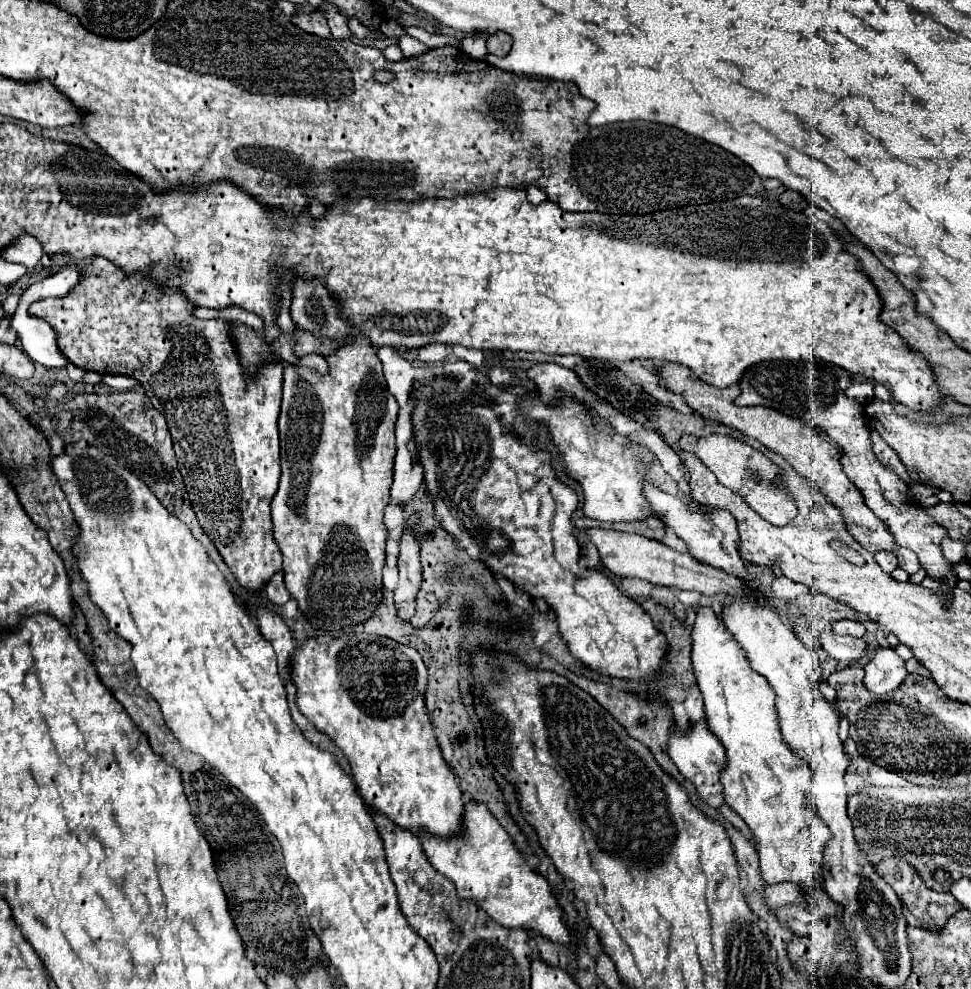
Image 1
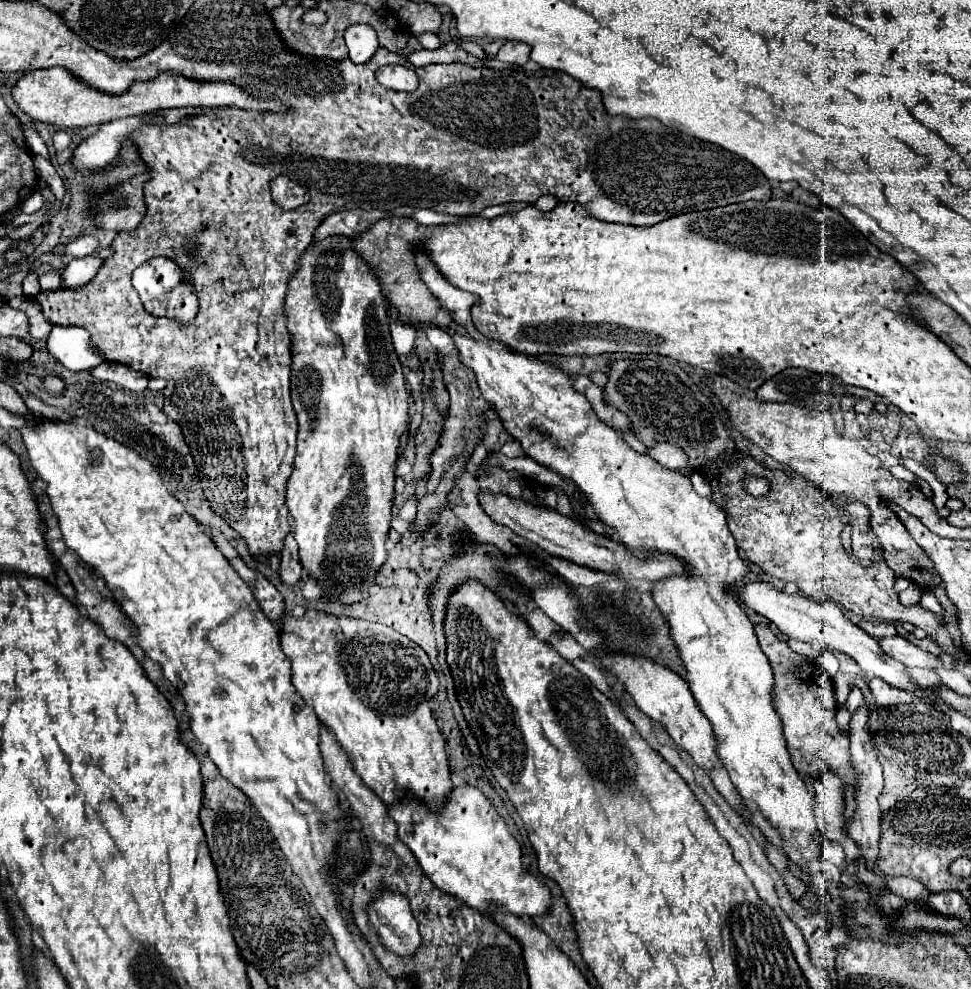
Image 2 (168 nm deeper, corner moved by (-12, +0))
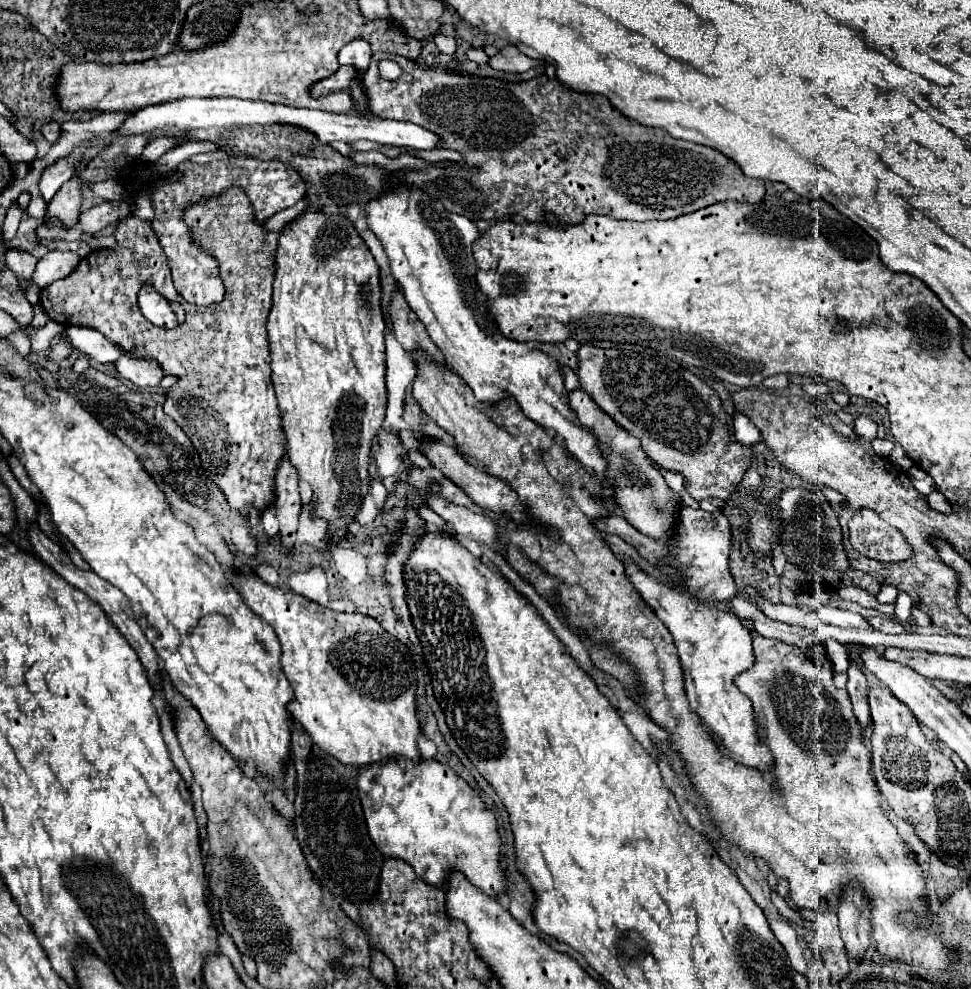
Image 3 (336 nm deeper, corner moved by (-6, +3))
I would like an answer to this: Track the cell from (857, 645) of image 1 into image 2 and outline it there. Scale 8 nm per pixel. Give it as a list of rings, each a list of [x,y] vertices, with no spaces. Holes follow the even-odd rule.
[[[895,635],[895,637],[877,639],[877,641],[879,641],[879,647],[883,647],[883,653],[887,653],[887,657],[893,657],[895,661],[901,661],[907,667],[949,667],[949,669],[955,667],[955,663],[949,663],[945,659],[925,653],[905,637]]]

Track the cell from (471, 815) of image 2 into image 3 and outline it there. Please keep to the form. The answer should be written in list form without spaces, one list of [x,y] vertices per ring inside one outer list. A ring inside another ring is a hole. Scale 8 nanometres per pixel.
[[[395,758],[369,764],[357,770],[357,788],[369,836],[385,856],[405,860],[421,880],[439,888],[445,888],[447,876],[453,870],[463,872],[473,886],[481,888],[493,898],[507,888],[505,874],[499,866],[501,840],[495,816],[485,808],[477,792],[447,764],[429,758],[421,758],[419,762],[413,762],[409,758]]]

